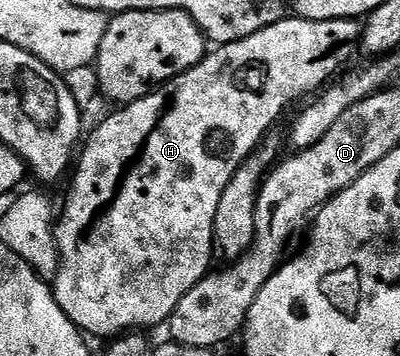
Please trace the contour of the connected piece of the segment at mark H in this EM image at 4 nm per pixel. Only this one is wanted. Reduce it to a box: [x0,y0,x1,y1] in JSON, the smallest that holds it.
[53,16,363,340]

